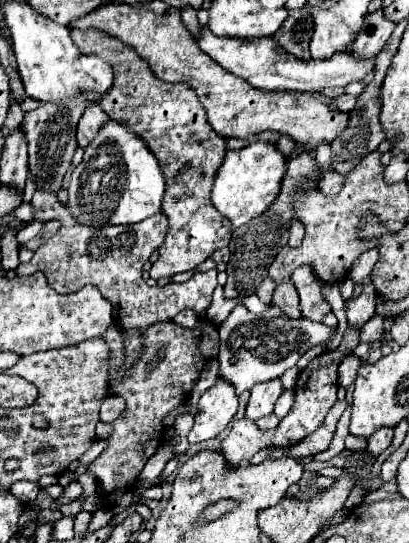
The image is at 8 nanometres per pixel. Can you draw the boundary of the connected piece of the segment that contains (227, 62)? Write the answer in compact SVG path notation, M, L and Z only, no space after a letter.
M201 28L201 36L197 40L199 48L209 54L221 68L227 72L247 80L253 88L267 90L267 92L319 92L327 86L347 86L353 80L363 80L373 68L375 60L359 62L349 52L341 52L331 60L309 60L303 62L289 52L283 52L273 38L263 40L227 40L219 36L211 36L211 30Z

